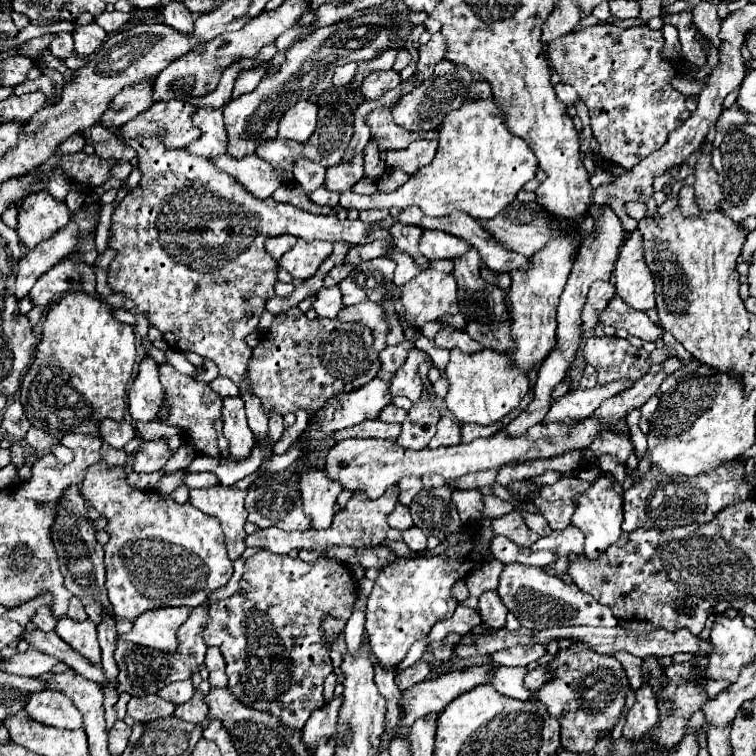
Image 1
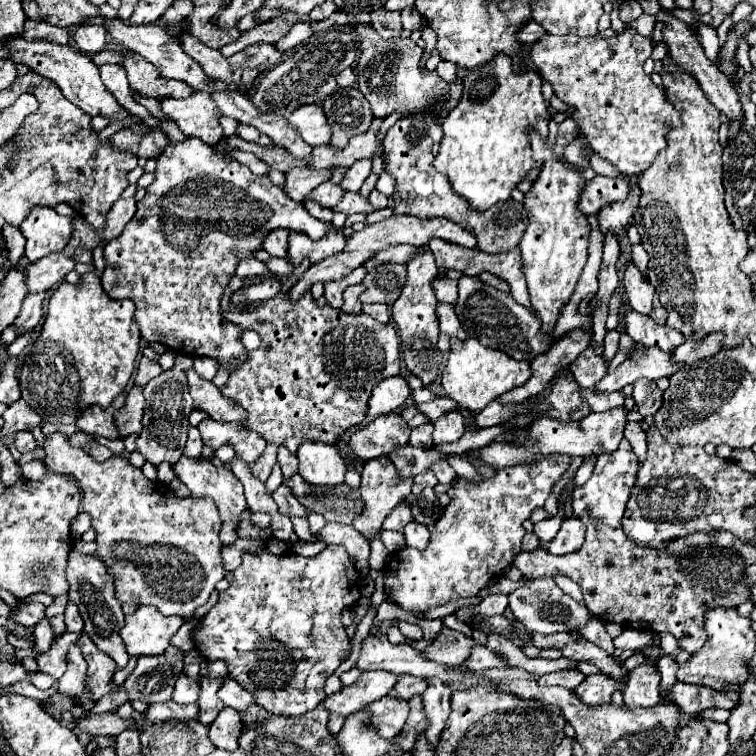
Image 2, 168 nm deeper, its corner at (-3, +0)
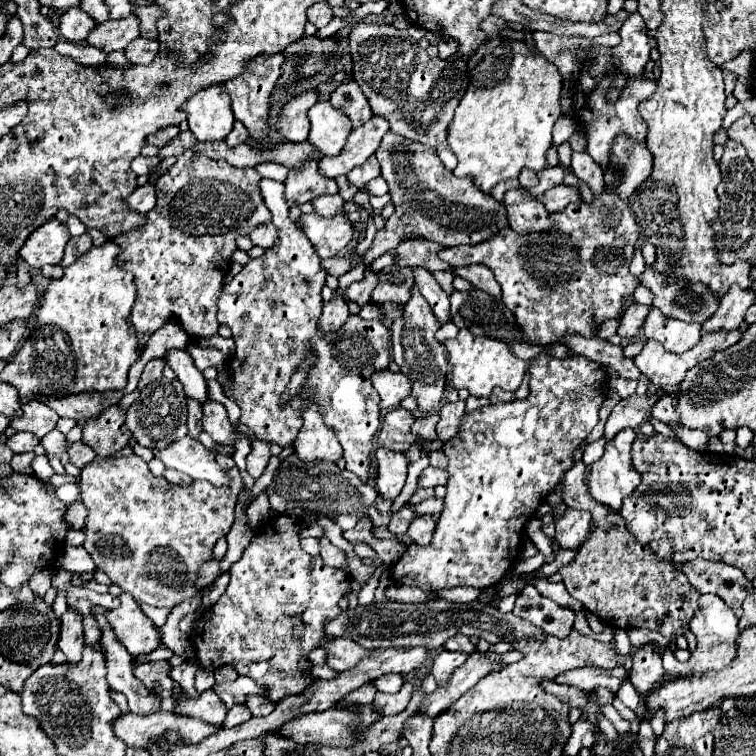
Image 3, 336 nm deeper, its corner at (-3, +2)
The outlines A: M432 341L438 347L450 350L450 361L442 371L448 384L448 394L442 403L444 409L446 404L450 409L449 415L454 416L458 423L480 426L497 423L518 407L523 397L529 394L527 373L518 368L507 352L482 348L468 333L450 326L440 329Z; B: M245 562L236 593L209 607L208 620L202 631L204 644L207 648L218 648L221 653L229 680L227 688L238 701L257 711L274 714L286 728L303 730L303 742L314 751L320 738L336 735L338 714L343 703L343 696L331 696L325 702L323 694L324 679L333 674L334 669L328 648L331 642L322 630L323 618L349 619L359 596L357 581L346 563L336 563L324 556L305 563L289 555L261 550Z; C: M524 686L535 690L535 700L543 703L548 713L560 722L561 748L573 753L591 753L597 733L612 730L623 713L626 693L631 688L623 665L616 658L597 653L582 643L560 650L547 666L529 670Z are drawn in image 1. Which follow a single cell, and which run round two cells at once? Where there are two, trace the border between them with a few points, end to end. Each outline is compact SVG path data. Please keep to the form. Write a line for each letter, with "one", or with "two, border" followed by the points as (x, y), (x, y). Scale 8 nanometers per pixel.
A: two, border (450, 350), (455, 347), (466, 353), (482, 350)
B: two, border (325, 703), (307, 718), (303, 724), (303, 729)
C: two, border (546, 667), (552, 672), (552, 678), (536, 692)

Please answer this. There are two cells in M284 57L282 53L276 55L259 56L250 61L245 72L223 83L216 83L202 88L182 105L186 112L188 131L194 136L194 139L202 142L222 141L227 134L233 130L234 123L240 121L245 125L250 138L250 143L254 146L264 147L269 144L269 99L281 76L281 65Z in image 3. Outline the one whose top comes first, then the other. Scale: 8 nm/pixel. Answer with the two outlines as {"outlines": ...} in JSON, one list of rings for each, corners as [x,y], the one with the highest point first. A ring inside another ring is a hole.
{"outlines":[[[[276,53],[276,55],[259,56],[253,61],[250,61],[246,67],[245,72],[225,82],[225,87],[231,96],[232,110],[236,121],[240,121],[245,125],[250,138],[250,143],[254,146],[264,147],[269,144],[269,99],[271,91],[273,91],[281,76],[281,65],[283,64],[284,57],[282,53]]],[[[225,82],[202,88],[189,96],[182,109],[188,115],[188,131],[197,141],[222,141],[236,123]]]]}

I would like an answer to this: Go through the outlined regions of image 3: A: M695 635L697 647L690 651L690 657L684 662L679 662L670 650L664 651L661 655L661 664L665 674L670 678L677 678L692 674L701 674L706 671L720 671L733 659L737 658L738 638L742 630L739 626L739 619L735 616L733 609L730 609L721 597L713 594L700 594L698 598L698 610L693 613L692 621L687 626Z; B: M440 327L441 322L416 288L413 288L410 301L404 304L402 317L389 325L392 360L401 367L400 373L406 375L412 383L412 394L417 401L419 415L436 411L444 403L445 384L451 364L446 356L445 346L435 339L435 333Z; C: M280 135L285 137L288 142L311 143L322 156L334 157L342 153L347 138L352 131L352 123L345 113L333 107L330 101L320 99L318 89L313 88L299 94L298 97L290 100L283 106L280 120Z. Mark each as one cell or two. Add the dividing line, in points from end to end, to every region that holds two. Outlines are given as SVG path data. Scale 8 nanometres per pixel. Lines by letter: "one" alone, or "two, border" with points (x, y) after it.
A: one
B: one
C: two, border (320, 100), (307, 111), (309, 121), (307, 140)

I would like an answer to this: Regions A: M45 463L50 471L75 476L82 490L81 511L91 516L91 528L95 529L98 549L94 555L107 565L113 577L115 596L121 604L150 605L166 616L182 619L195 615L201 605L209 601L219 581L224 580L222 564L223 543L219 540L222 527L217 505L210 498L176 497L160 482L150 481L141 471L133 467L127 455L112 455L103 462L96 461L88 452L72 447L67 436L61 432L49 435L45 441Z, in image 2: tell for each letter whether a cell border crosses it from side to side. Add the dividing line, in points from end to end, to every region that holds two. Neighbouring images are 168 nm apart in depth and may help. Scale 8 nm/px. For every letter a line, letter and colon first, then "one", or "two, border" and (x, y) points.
A: one

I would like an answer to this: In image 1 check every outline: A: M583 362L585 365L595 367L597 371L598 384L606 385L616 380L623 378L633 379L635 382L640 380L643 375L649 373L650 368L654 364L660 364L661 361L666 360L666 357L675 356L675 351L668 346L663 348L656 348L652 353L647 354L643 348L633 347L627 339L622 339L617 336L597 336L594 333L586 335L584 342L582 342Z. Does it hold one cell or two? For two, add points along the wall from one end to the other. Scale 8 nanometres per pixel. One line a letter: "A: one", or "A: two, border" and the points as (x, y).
A: one

